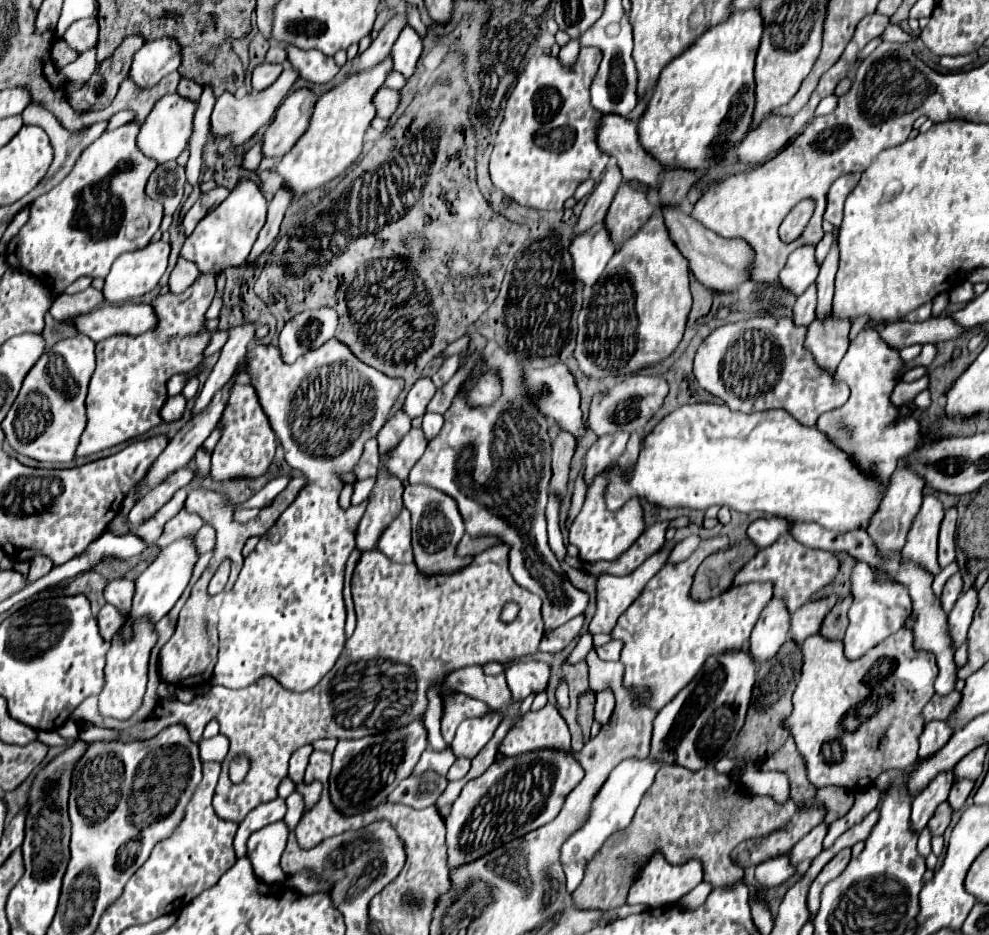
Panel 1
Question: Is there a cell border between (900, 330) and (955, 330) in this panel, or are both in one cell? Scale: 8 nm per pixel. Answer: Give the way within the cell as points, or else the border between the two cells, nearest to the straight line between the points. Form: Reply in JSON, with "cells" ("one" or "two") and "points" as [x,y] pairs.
{"cells":"one","points":[[928,331]]}

